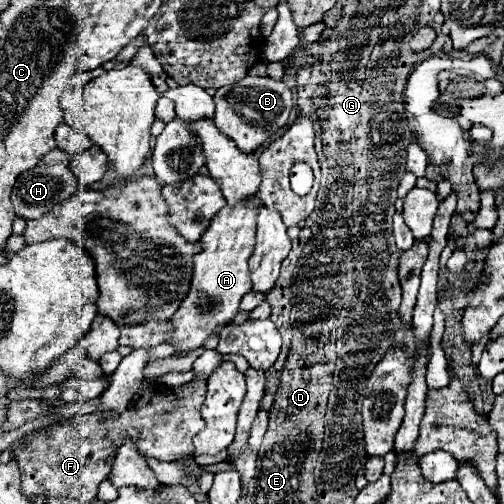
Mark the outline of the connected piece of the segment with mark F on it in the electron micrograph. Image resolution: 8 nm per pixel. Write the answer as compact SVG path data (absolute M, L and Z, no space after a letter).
M196 376L192 382L176 388L154 388L150 402L138 410L102 416L100 412L74 416L68 422L58 422L48 430L34 434L22 448L14 452L14 460L22 474L20 490L26 498L74 498L94 502L98 484L112 472L118 448L126 438L132 438L136 450L160 462L176 462L194 454L192 438L204 428L200 408L206 400L206 376Z

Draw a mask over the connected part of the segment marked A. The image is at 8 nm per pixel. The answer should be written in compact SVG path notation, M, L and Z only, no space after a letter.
M228 204L216 214L216 220L208 226L208 232L200 238L202 252L194 256L192 288L174 316L174 332L168 340L178 346L178 354L200 348L208 336L226 326L236 314L244 294L252 290L248 260L254 252L256 232L256 204L240 204L240 208L228 208Z

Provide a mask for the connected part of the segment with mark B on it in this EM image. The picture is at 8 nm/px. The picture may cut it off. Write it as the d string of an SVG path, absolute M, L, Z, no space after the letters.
M246 76L236 84L222 86L216 96L216 128L236 142L236 146L244 154L254 154L260 146L270 144L278 138L278 134L288 126L288 118L292 112L292 92L288 84L282 80Z

